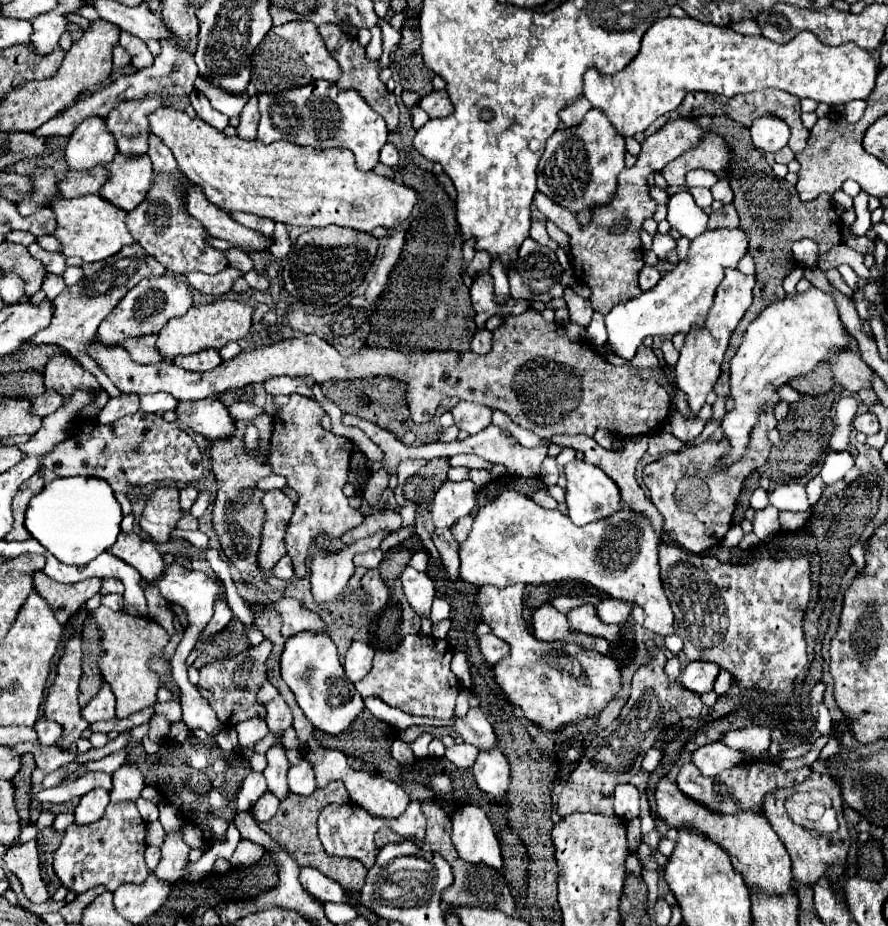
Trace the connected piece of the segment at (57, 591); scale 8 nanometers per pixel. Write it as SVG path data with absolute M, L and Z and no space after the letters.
M36 571L32 575L32 581L34 581L36 593L40 597L44 597L48 601L48 605L54 609L54 615L60 625L64 625L92 595L96 595L102 585L102 579L100 581L86 579L86 581L74 583L74 585L64 585L64 583L52 581L42 571Z

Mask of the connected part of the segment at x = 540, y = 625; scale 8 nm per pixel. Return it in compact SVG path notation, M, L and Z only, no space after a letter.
M544 603L532 615L532 635L540 641L568 641L584 649L594 649L598 653L608 653L608 641L580 631L572 631L566 613L560 613L550 603Z

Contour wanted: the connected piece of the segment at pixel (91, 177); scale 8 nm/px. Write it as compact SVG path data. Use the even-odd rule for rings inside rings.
M94 167L88 171L66 171L64 179L58 183L60 197L62 199L72 199L80 197L86 193L98 193L100 187L106 183L108 175L104 167Z

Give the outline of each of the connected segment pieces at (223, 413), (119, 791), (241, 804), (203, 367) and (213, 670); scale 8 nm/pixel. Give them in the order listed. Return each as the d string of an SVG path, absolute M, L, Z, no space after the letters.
M216 397L178 401L176 415L184 425L192 427L196 433L204 435L210 441L218 441L232 435L236 423L230 417L228 409Z
M122 765L112 773L112 803L136 801L144 789L144 777L136 765Z
M250 773L238 791L238 811L250 811L252 805L266 793L266 779L262 773Z
M200 351L196 355L180 355L180 359L174 359L172 361L176 367L182 367L186 371L198 371L198 373L204 373L204 371L210 371L214 367L218 367L222 363L218 351Z
M264 639L258 647L252 647L240 655L224 659L224 661L214 661L200 669L198 691L210 703L210 707L214 709L220 723L232 727L250 717L258 717L258 719L266 717L266 709L262 703L258 703L256 693L262 687L262 683L266 681L266 659L268 659L270 651L272 651L272 643L268 643L268 639Z

